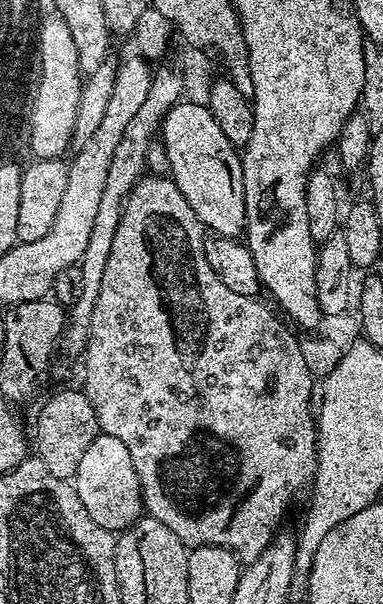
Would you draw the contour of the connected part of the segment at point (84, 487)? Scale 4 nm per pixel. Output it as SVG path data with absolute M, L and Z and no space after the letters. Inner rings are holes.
M100 433L95 440L91 440L83 460L79 460L75 485L79 500L83 500L83 508L87 508L91 520L103 528L120 532L142 517L139 476L135 472L135 464L131 464L131 452L127 452L127 448L121 441L115 440L115 436Z

